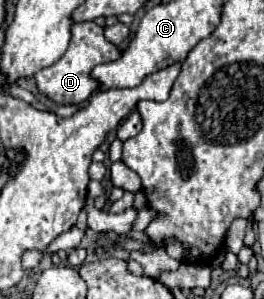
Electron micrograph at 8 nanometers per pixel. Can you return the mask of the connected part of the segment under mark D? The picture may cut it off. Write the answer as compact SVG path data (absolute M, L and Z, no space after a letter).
M95 22L73 24L71 42L69 42L67 52L53 66L47 66L47 68L43 68L35 74L37 88L39 88L39 92L43 92L47 98L51 98L57 104L81 104L99 88L99 82L93 80L93 76L91 76L93 68L97 64L113 62L113 60L119 60L119 58L121 58L119 46L111 44L103 36L101 26L97 26Z

